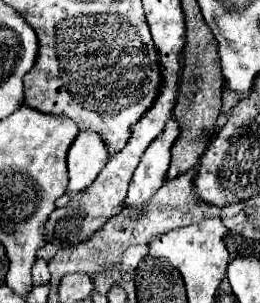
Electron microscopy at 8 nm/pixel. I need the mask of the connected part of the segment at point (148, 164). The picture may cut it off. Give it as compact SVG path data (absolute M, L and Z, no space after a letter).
M169 121L165 131L147 147L129 183L129 191L123 205L125 209L131 211L143 209L143 205L147 205L147 201L151 201L151 197L165 183L165 173L171 161L171 145L177 135L179 135L179 123Z

